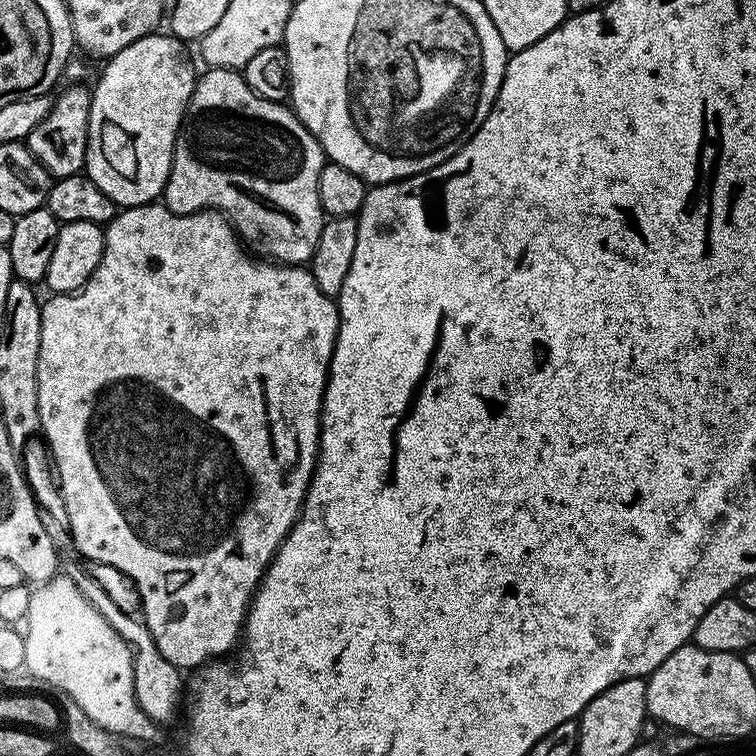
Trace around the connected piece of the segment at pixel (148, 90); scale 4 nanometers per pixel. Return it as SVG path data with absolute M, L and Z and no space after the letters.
M153 34L130 42L126 50L118 50L107 61L104 73L91 89L92 105L88 123L88 145L83 171L92 179L94 186L106 194L121 209L139 204L151 204L161 199L168 175L172 169L172 155L176 149L176 137L184 122L184 113L192 91L196 88L198 71L192 65L189 45L171 34Z

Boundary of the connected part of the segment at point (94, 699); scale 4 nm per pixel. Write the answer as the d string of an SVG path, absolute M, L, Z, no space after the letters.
M57 574L47 583L31 591L26 617L29 633L24 636L26 658L24 668L36 679L64 692L69 701L79 706L91 721L112 735L127 740L140 740L148 744L162 744L166 740L163 727L154 722L140 708L135 698L132 649L108 624L108 620L84 597L70 577Z

